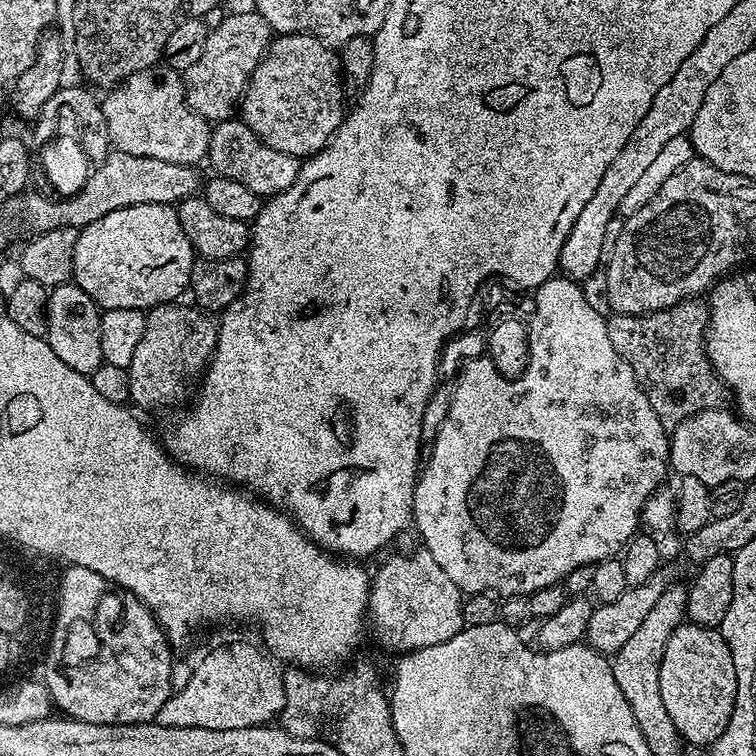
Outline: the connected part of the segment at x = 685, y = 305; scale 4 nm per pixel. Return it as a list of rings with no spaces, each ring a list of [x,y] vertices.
[[[689,298],[680,300],[672,308],[647,312],[645,316],[612,314],[607,322],[614,350],[634,370],[665,430],[677,428],[686,418],[721,403],[720,395],[726,392],[724,381],[710,362],[706,347],[707,303]]]

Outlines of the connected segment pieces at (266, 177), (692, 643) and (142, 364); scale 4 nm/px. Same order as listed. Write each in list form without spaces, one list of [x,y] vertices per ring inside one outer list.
[[[243,119],[221,120],[213,123],[211,130],[206,160],[212,163],[211,171],[215,175],[234,178],[234,182],[242,182],[242,186],[254,190],[261,198],[285,192],[294,178],[298,178],[301,161],[290,154],[282,154],[282,150],[274,150],[274,146],[266,146]]]
[[[691,622],[676,628],[674,634],[670,634],[670,642],[666,642],[666,654],[662,654],[660,685],[666,714],[674,718],[681,740],[710,746],[722,738],[722,730],[730,726],[730,714],[734,714],[738,682],[730,646],[726,646],[719,630]]]
[[[184,303],[156,304],[147,309],[146,330],[142,330],[142,339],[127,368],[130,374],[131,403],[137,409],[168,408],[179,400],[187,401],[188,383],[205,371],[216,349],[217,321],[191,303]]]

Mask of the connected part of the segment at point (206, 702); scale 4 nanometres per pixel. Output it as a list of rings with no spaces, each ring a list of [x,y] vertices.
[[[230,642],[210,651],[196,666],[184,688],[175,691],[155,723],[167,728],[232,730],[263,727],[285,708],[283,671],[259,645]]]

